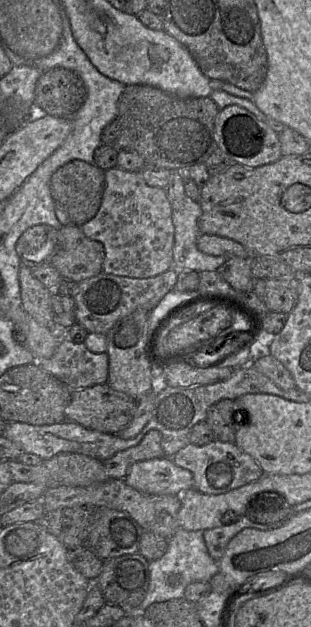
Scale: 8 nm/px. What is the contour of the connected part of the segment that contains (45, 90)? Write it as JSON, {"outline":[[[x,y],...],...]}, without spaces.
{"outline":[[[66,68],[45,71],[37,80],[35,104],[47,114],[72,119],[87,99],[87,89],[78,73]]]}

